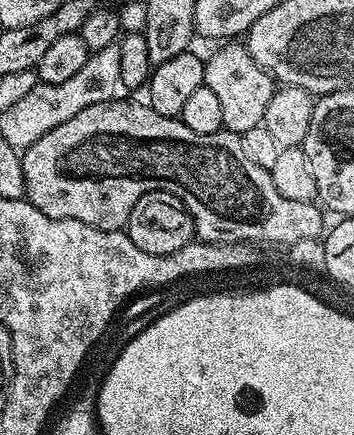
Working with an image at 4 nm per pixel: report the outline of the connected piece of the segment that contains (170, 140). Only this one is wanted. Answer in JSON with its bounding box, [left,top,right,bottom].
[21,99,325,247]

